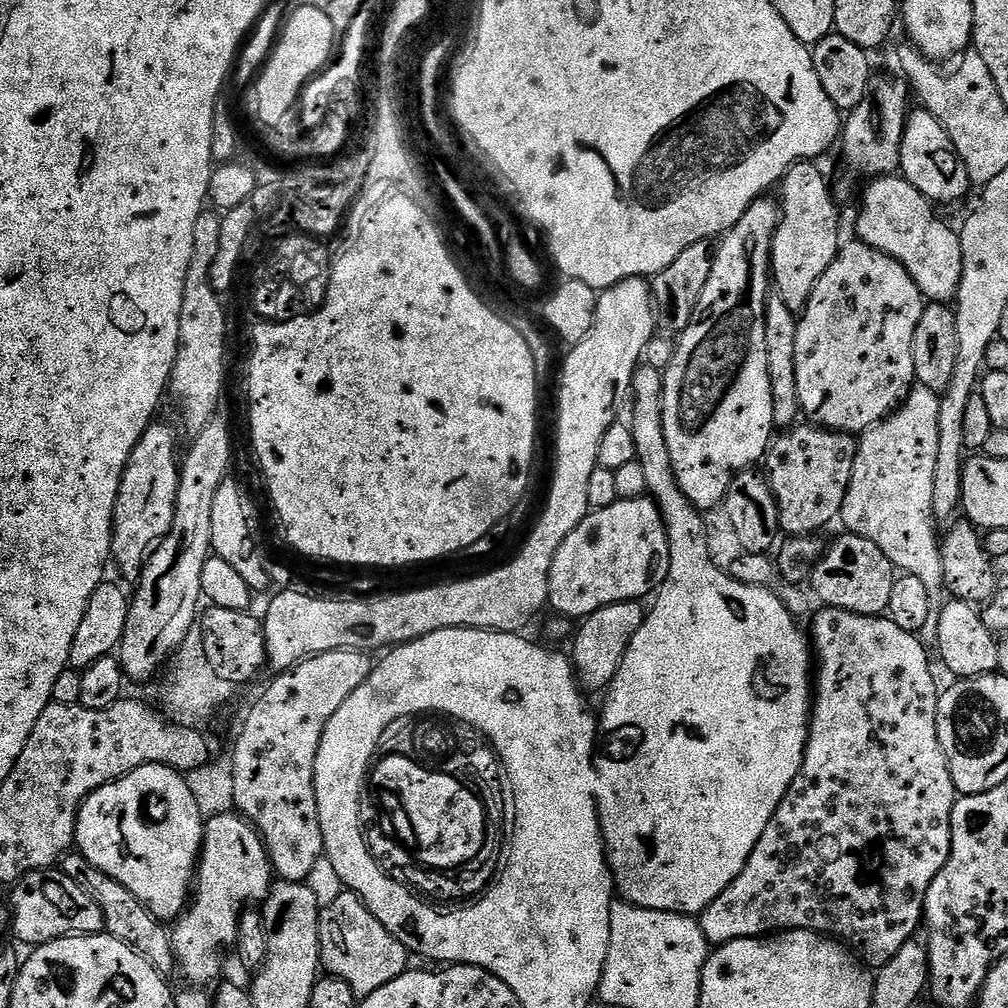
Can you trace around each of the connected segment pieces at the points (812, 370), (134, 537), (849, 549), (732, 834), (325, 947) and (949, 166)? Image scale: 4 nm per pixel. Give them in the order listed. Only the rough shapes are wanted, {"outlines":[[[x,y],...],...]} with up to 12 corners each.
{"outlines":[[[845,243],[798,316],[813,425],[859,434],[913,387],[925,303]],[[153,422],[128,459],[111,563],[129,582],[172,529],[176,432]],[[843,535],[812,568],[821,605],[885,615],[897,568]],[[630,427],[670,558],[598,712],[627,903],[699,914],[804,765],[814,656]],[[345,890],[320,914],[320,962],[357,998],[410,953]],[[924,107],[904,122],[900,172],[933,205],[970,190],[966,166]]]}

